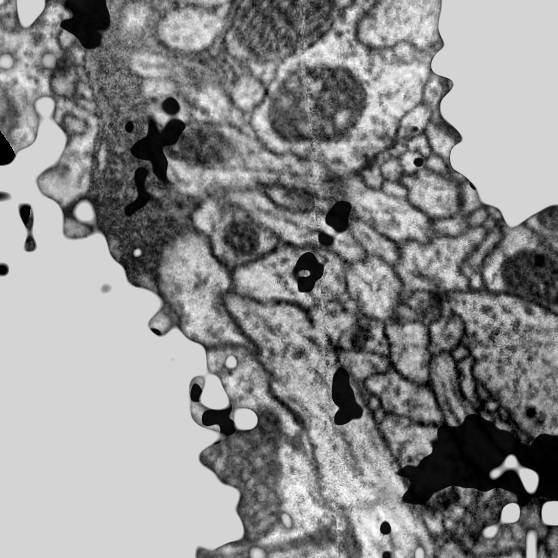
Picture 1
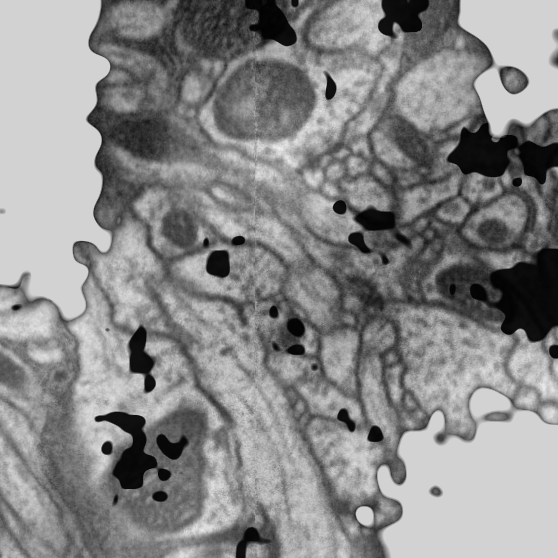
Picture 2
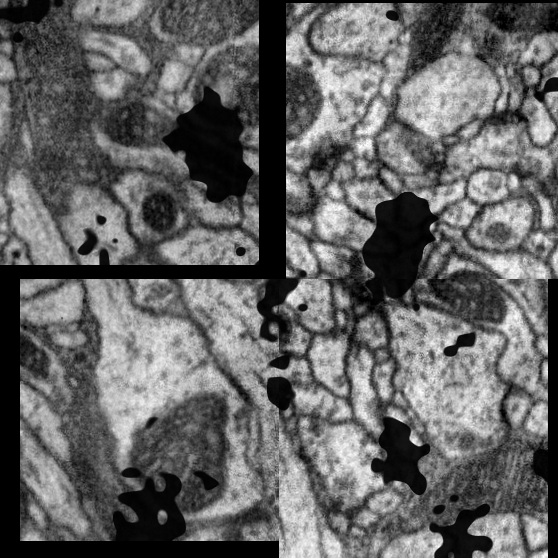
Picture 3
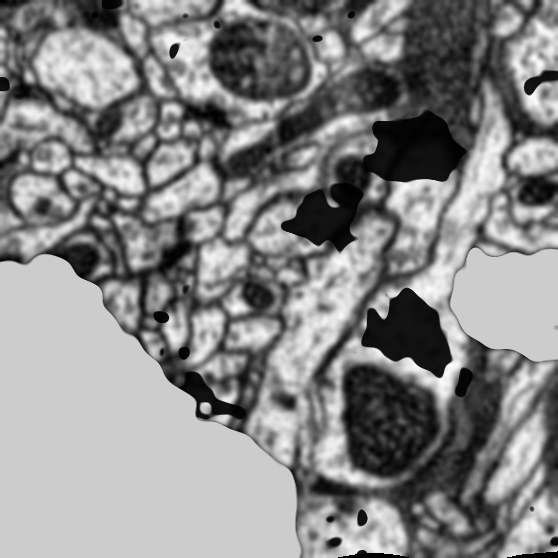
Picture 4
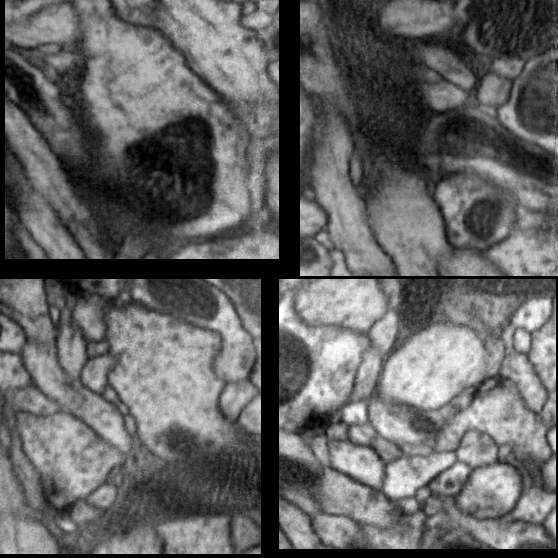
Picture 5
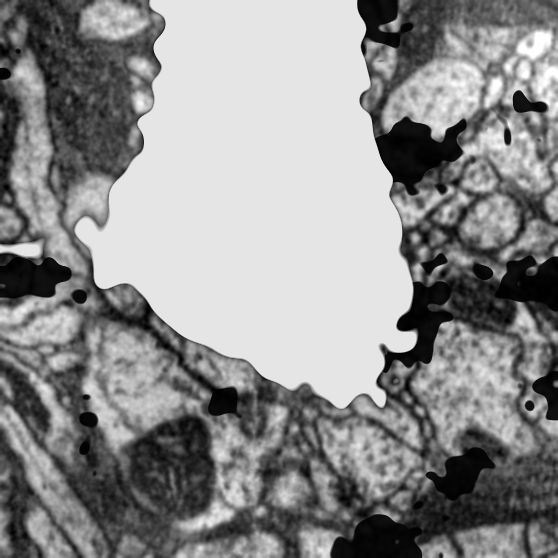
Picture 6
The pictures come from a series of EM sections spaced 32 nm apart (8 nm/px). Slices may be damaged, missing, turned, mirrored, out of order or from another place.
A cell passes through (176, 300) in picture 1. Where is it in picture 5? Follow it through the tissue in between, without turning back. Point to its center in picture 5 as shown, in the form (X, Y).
(409, 225)

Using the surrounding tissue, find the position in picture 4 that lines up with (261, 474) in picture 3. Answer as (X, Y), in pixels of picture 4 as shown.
(314, 448)

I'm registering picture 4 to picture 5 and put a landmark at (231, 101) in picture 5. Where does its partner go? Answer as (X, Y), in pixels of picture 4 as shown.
(322, 355)

